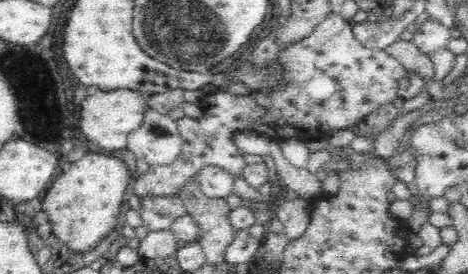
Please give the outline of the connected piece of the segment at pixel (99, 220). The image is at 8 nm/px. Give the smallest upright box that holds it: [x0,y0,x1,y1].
[41,154,130,252]

